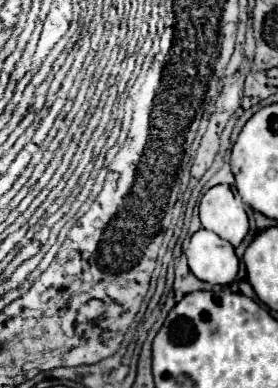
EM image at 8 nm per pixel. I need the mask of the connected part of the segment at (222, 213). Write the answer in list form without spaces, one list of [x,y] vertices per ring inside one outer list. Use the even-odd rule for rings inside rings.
[[[216,185],[208,189],[200,201],[200,223],[214,231],[234,247],[248,235],[248,215],[244,203],[236,197],[230,185]]]

